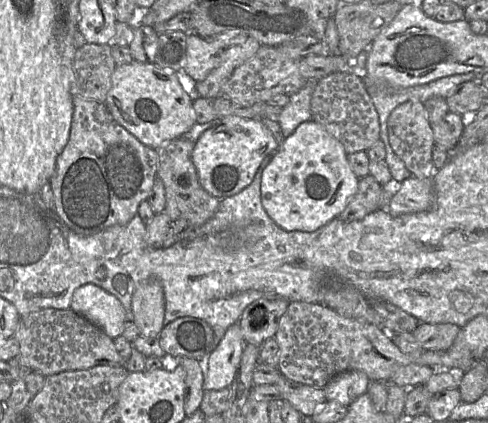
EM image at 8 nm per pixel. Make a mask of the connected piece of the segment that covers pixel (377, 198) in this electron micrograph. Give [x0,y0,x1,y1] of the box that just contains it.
[338,174,383,222]

